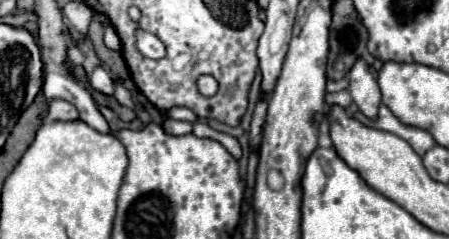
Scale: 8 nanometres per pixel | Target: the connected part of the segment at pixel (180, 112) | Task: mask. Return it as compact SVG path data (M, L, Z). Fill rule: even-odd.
M173 107L167 115L169 115L169 117L173 117L173 119L179 119L179 121L189 121L189 123L199 121L199 117L197 117L193 111L185 109L185 107Z

